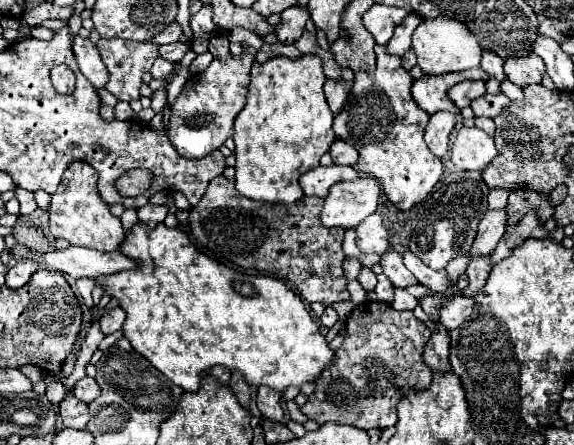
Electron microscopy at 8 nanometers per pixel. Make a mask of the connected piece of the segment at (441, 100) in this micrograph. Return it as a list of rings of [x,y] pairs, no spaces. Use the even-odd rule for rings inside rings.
[[[481,67],[461,71],[461,73],[445,73],[445,75],[423,75],[421,79],[413,81],[413,99],[421,109],[425,109],[429,115],[437,111],[451,111],[459,113],[457,107],[451,105],[447,91],[451,85],[457,85],[465,79],[481,79],[479,75],[487,75]]]

